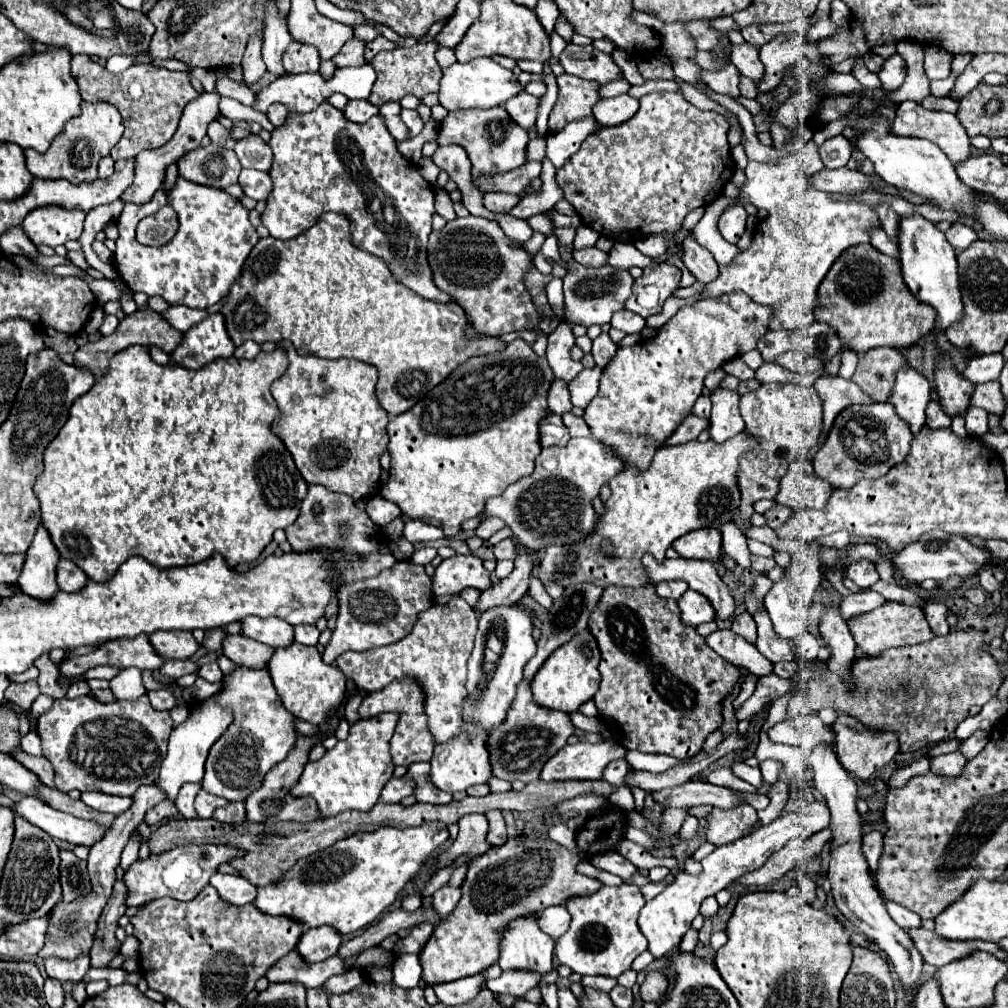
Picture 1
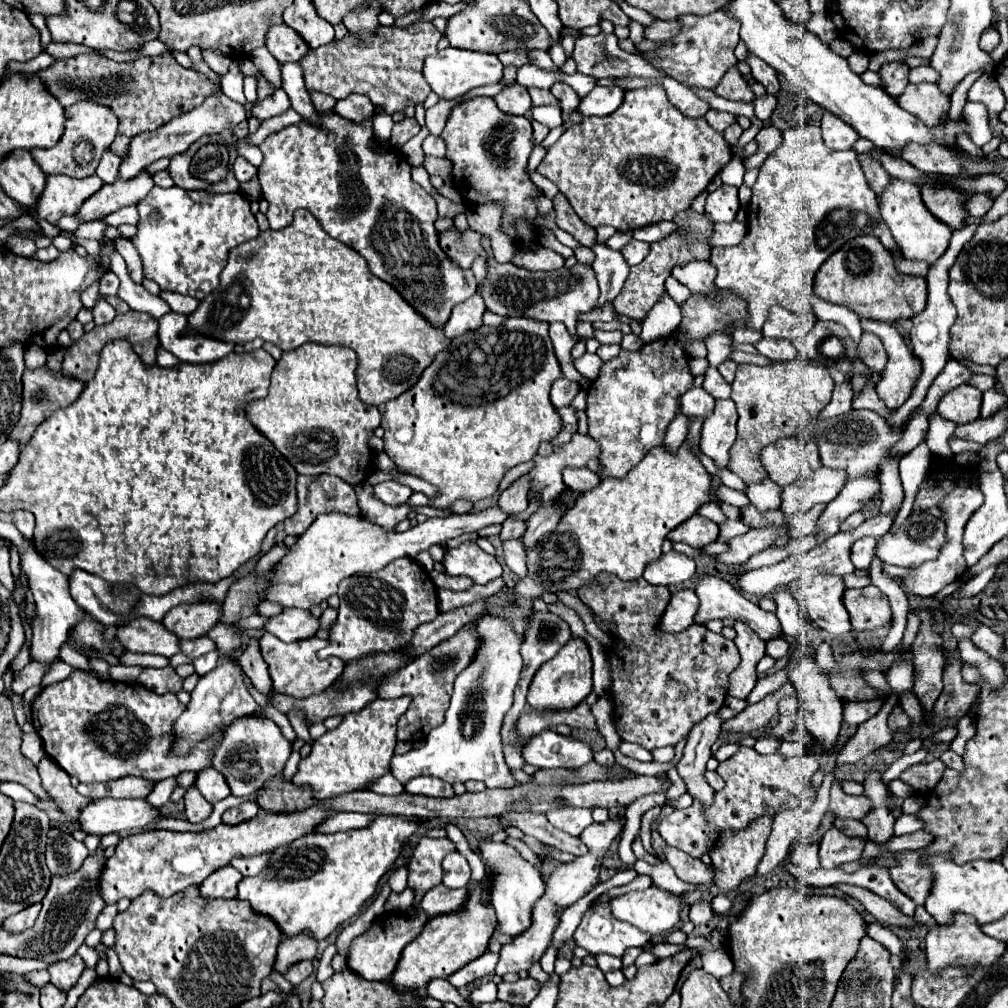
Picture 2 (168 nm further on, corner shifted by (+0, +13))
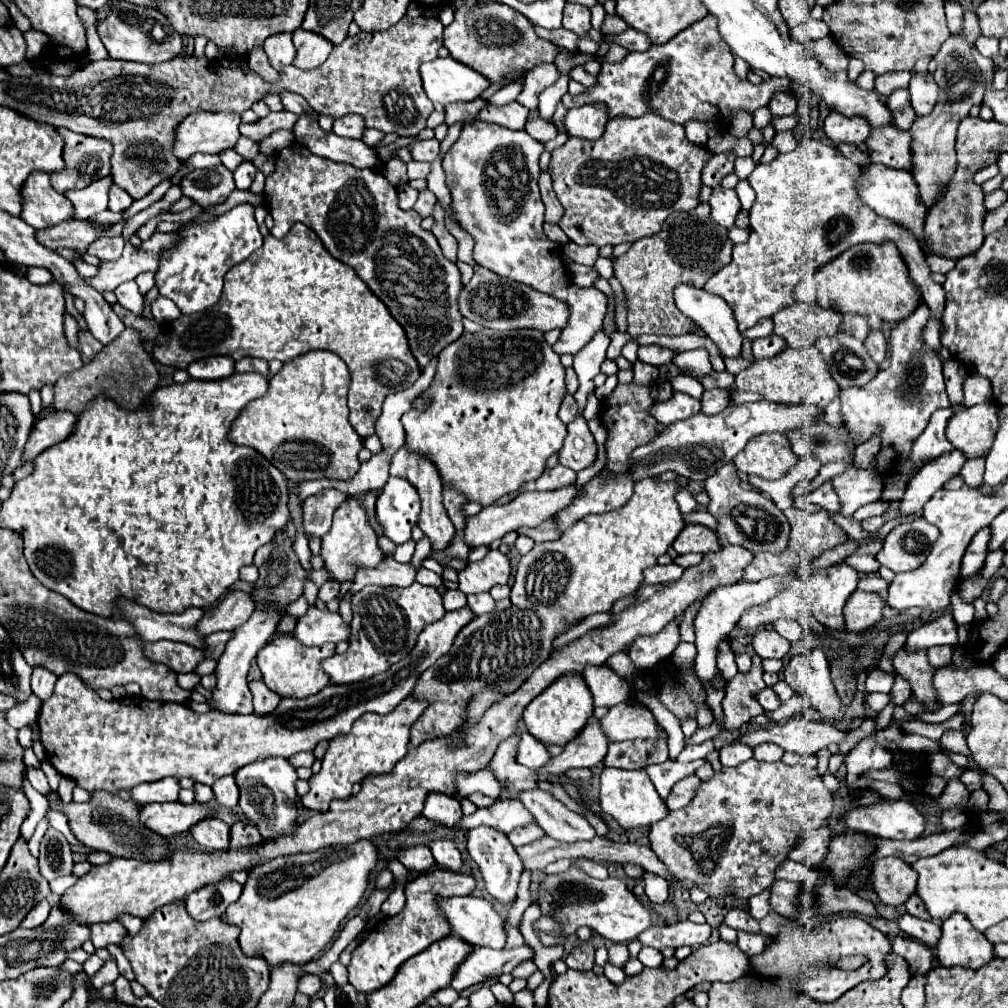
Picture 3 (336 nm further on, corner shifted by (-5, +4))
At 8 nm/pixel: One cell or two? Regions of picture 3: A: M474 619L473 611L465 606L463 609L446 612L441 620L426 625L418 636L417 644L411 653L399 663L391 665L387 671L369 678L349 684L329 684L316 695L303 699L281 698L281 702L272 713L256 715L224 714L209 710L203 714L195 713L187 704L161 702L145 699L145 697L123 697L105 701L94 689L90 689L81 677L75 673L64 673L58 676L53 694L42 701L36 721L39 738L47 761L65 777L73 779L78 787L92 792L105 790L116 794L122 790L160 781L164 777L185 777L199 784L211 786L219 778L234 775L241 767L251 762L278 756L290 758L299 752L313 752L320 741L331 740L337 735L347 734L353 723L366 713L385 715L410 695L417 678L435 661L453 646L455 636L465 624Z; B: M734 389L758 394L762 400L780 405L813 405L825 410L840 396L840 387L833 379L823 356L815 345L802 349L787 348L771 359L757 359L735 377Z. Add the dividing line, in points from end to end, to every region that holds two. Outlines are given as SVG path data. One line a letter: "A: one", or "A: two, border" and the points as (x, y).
A: one
B: one

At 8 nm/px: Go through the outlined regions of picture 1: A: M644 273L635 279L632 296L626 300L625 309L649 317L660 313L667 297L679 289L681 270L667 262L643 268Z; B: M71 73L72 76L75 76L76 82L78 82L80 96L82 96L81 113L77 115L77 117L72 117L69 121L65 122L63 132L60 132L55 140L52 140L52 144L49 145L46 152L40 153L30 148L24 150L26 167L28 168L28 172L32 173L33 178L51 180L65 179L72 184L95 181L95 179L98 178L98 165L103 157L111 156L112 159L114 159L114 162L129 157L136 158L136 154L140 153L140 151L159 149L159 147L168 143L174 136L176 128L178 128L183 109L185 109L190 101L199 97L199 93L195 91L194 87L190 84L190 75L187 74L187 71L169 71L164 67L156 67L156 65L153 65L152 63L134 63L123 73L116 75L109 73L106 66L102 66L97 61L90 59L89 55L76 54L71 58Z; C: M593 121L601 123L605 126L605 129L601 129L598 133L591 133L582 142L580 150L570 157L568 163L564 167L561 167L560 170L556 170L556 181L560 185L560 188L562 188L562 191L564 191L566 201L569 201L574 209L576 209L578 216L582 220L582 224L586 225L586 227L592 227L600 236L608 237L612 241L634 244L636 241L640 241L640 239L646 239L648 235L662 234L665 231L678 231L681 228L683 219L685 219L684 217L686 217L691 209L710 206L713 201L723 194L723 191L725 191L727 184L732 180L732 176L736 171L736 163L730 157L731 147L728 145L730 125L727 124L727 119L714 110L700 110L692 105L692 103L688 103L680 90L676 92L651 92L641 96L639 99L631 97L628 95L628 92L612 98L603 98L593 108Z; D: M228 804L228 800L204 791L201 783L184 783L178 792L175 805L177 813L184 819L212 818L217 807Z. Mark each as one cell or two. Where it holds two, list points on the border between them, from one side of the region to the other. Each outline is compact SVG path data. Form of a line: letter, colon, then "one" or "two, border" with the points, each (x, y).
A: one
B: two, border (82, 100), (110, 102), (119, 112), (123, 131), (110, 149), (110, 155)
C: two, border (639, 99), (639, 106), (632, 116), (623, 123), (605, 127)
D: two, border (202, 789), (197, 793), (193, 802), (193, 809), (197, 817)

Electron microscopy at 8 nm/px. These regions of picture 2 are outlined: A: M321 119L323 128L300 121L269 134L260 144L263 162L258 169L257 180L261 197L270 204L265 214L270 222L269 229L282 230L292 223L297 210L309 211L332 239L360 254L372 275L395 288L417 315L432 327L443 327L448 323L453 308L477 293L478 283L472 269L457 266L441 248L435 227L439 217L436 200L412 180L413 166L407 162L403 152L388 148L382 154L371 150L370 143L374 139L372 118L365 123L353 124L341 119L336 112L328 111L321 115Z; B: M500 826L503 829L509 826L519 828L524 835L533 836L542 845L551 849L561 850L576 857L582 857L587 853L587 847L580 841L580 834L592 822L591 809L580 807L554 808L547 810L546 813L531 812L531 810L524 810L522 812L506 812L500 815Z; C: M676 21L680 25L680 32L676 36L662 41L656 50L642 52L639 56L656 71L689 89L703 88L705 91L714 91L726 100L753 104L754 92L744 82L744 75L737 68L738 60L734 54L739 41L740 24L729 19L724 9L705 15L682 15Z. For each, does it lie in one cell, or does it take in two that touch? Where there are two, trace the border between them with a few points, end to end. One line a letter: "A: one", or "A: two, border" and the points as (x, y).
A: one
B: two, border (545, 813), (545, 818), (550, 823), (578, 837)
C: two, border (736, 65), (733, 65), (720, 78), (713, 90)

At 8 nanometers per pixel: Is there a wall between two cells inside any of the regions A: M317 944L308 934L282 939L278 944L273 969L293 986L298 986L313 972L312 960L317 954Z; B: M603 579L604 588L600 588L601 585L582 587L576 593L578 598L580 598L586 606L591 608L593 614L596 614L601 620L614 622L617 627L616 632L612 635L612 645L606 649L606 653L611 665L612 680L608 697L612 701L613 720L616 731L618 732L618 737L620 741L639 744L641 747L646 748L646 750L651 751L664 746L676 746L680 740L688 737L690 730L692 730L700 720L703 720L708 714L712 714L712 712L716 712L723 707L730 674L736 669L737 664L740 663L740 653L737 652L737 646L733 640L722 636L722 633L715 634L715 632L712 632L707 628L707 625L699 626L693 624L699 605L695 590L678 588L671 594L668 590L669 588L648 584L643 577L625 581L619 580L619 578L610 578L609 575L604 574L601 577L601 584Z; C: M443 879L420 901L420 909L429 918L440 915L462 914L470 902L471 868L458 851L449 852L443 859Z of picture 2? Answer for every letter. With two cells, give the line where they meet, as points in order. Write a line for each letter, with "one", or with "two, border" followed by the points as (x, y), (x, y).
A: two, border (311, 961), (306, 959), (294, 963), (282, 974)
B: two, border (672, 594), (656, 624), (656, 628), (661, 631), (677, 632), (689, 626), (692, 622)
C: two, border (442, 883), (452, 888), (469, 884)

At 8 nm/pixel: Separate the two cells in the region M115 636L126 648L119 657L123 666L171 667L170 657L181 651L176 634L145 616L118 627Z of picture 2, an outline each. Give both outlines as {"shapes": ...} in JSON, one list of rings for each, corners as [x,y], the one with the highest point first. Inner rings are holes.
{"shapes":[[[[140,616],[118,627],[116,638],[128,652],[175,656],[181,651],[181,639],[161,622]]],[[[126,651],[120,655],[119,661],[123,666],[171,667],[170,658],[158,654]]]]}

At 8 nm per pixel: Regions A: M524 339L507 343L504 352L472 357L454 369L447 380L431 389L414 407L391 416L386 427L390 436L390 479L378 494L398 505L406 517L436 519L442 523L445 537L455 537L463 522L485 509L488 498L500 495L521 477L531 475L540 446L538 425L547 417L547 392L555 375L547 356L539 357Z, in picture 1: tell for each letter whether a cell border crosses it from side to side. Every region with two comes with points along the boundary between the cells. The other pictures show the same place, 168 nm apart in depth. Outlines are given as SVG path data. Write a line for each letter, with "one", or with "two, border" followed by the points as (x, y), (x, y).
A: one

